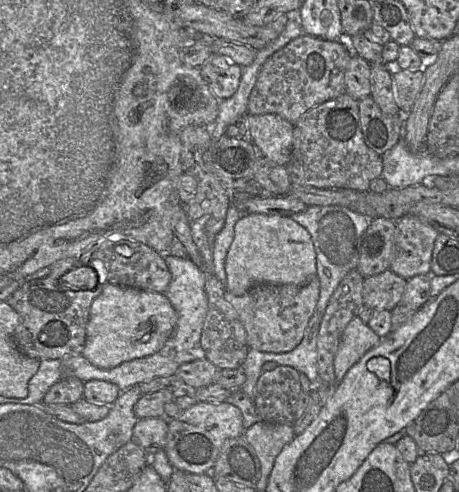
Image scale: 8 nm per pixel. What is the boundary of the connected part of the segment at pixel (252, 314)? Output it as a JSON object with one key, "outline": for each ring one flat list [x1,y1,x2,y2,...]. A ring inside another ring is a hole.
{"outline":[[315,277,306,285,256,285,241,296,236,296,226,290,224,297,233,306,245,328,249,348,280,353,292,351,302,341,318,302,319,294,320,280]]}

